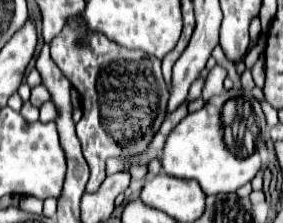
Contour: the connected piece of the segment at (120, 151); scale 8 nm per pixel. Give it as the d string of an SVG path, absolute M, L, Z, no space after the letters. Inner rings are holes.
M70 18L70 26L64 26L64 30L50 42L50 54L56 66L62 70L62 74L70 80L70 84L82 94L82 120L76 124L76 134L82 144L84 158L90 166L90 180L86 184L86 192L96 192L100 184L106 178L106 160L108 158L136 158L146 152L148 144L152 142L156 130L162 126L162 122L168 116L168 88L164 84L162 72L160 72L160 60L154 56L148 56L140 50L128 50L114 42L110 42L104 34L98 32L84 32L78 26L78 18ZM84 38L88 46L78 46L76 40Z

